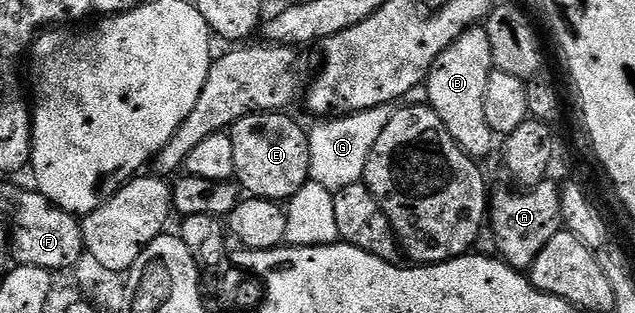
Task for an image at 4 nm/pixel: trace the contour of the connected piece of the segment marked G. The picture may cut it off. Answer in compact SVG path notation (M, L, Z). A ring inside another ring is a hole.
M380 105L367 111L318 120L318 125L308 130L309 180L334 191L358 184L364 178L371 147L375 147L379 135L383 135L383 127L387 127L394 112L393 105Z

